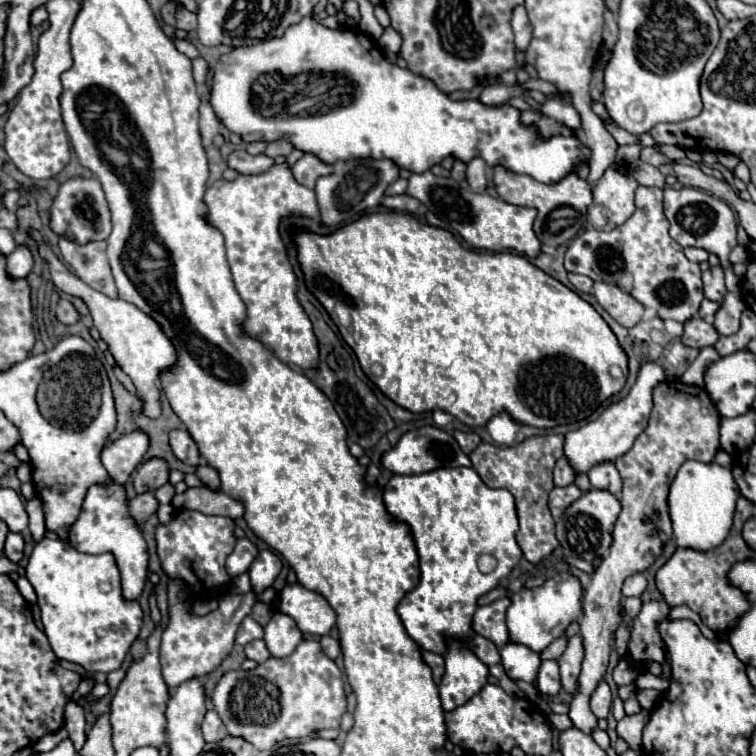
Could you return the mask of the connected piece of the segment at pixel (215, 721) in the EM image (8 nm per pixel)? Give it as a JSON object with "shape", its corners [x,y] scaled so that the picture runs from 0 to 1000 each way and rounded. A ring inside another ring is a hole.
{"shape":[[[278,938],[267,954],[267,972],[272,983],[283,983],[283,980],[294,980],[294,975],[299,975],[299,964],[288,948],[288,943],[283,938]]]}

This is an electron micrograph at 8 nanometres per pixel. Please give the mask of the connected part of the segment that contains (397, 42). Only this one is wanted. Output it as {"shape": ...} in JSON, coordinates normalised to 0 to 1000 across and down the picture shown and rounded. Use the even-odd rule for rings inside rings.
{"shape":[[[511,36],[508,38],[508,44],[505,44],[505,49],[500,52],[500,60],[503,60],[503,65],[505,67],[511,67],[511,70],[529,70],[529,62],[532,62],[532,46],[524,41],[524,38],[519,38],[519,36]]]}

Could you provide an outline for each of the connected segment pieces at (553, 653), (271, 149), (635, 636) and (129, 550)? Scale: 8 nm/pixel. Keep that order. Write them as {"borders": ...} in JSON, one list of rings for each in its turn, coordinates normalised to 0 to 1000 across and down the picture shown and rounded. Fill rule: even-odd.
{"borders":[[[[743,837],[743,843],[738,843],[738,848],[730,848],[730,851],[714,864],[714,869],[720,869],[720,872],[738,872],[738,869],[746,864],[746,858],[749,858],[749,848],[751,848],[751,843],[749,843],[749,837]]],[[[362,187],[362,189],[354,189],[354,194],[352,194],[352,205],[354,208],[360,208],[360,210],[365,210],[368,205],[384,205],[384,200],[386,200],[389,194],[381,189],[381,187]]],[[[860,795],[849,800],[847,813],[839,819],[836,840],[831,848],[833,869],[841,877],[870,874],[878,877],[878,853],[870,837],[870,827],[881,819],[886,803],[878,795]]],[[[124,642],[116,647],[108,665],[108,679],[93,700],[93,721],[106,731],[119,734],[148,731],[161,761],[161,790],[167,795],[180,795],[185,790],[196,761],[196,729],[185,700],[169,679],[169,660],[161,642]]]]}

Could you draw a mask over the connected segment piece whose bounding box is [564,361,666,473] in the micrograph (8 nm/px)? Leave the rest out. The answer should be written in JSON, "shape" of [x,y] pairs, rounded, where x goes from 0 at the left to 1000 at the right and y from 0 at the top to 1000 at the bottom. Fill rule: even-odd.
{"shape":[[[852,480],[841,509],[833,515],[831,525],[810,533],[786,560],[778,560],[762,570],[754,570],[746,575],[746,604],[751,607],[751,615],[759,620],[759,626],[778,626],[786,615],[799,610],[812,610],[820,602],[825,602],[841,583],[841,578],[854,567],[857,552],[862,544],[862,515],[881,501],[881,493],[868,480]]]}

